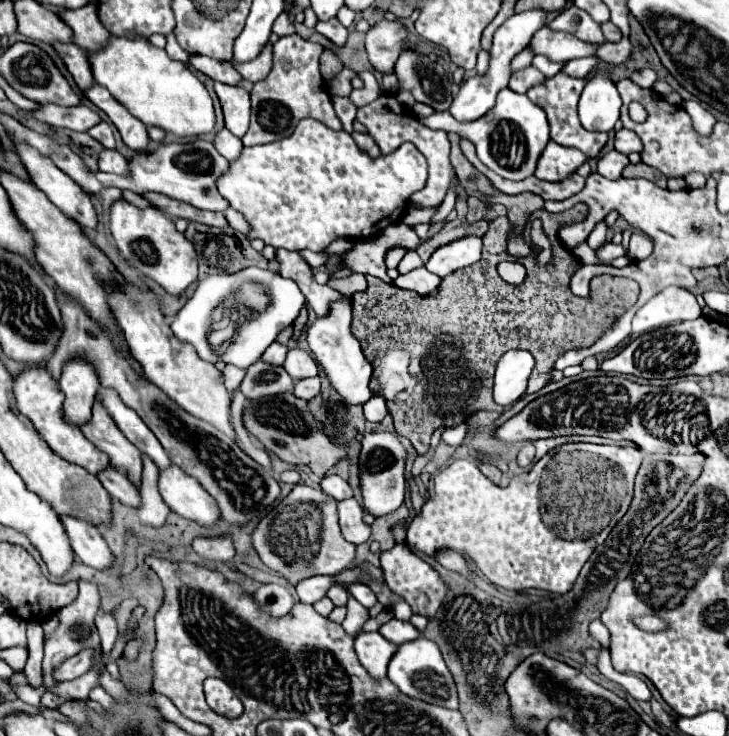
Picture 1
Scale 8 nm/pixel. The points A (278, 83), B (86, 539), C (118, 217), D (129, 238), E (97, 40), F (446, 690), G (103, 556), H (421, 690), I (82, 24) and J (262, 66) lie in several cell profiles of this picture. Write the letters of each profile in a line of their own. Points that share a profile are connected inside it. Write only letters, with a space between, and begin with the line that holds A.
A
B G
C D
E I
F H
J

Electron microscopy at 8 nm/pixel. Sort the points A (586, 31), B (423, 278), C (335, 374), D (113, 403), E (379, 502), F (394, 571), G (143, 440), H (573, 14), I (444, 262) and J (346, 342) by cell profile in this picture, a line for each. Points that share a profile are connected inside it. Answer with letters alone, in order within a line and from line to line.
A H
B
C J
D G
E
F
I

